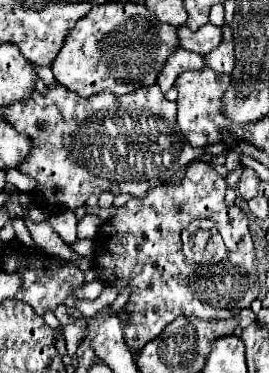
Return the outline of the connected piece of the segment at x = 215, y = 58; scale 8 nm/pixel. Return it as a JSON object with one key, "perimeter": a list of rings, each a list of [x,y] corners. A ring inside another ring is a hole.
{"perimeter":[[[223,25],[223,29],[225,29],[225,33],[223,33],[221,47],[217,47],[209,55],[205,55],[205,63],[207,63],[207,67],[211,67],[217,73],[231,75],[233,73],[233,59],[235,59],[233,41],[231,41],[231,29],[229,29],[229,25]]]}

